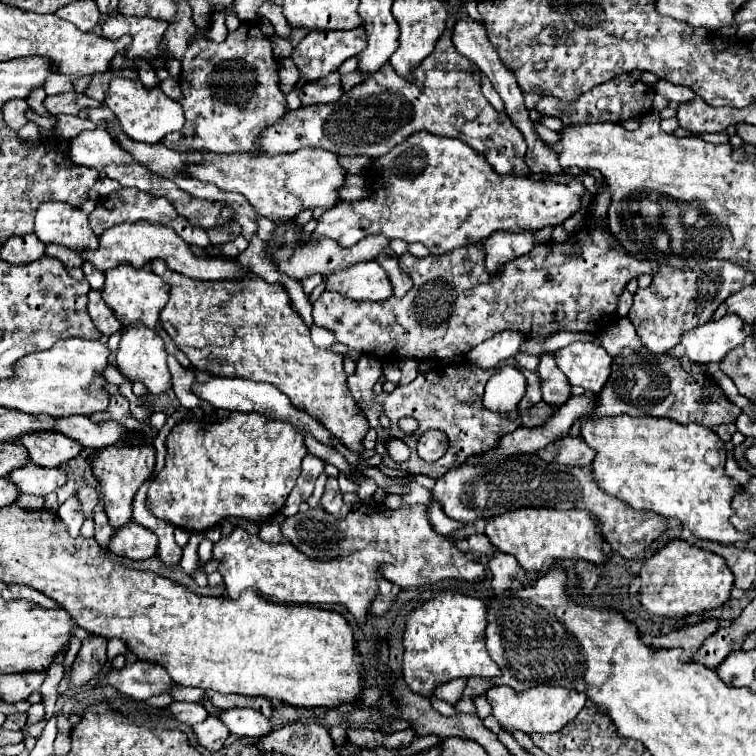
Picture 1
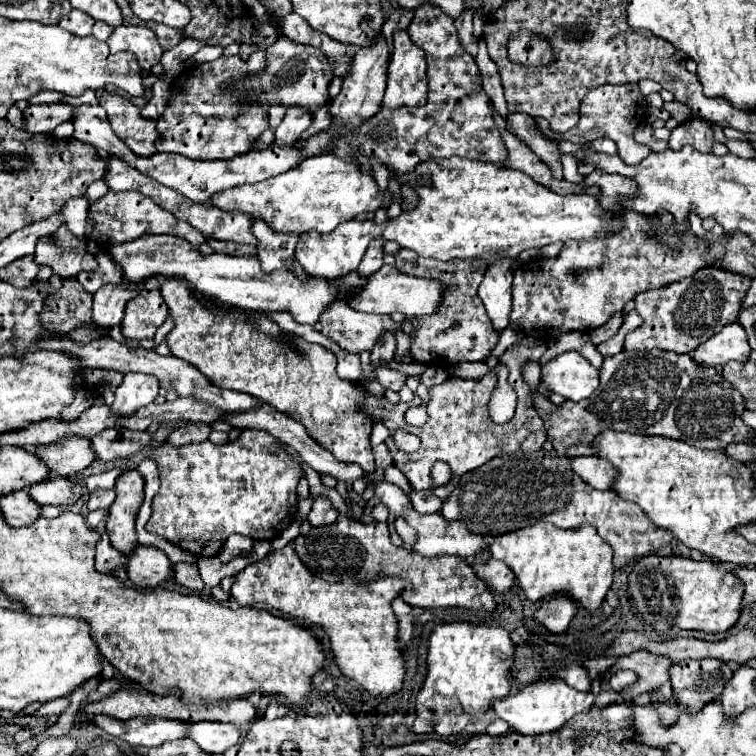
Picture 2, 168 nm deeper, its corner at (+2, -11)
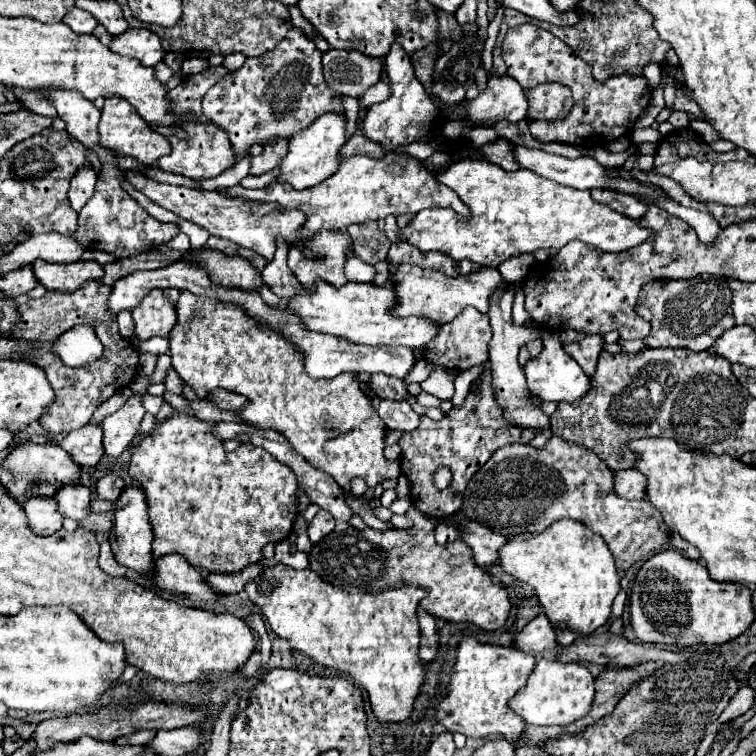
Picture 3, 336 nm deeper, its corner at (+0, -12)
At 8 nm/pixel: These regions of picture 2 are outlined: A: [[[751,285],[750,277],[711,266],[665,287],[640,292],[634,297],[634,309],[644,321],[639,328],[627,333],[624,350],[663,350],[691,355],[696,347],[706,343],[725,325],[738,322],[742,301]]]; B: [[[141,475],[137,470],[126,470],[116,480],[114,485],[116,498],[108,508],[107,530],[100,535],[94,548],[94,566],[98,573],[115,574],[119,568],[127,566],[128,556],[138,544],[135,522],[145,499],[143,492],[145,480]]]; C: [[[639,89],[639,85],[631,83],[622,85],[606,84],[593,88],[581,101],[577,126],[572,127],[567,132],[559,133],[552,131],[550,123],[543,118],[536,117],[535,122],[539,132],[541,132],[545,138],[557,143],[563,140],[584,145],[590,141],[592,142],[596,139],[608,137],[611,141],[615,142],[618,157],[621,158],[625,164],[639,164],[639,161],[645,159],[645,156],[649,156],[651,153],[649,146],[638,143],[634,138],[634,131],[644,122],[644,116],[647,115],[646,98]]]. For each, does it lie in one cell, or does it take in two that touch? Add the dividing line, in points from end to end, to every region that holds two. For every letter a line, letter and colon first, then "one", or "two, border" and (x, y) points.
A: one
B: two, border (106, 532), (110, 544), (127, 556)
C: one

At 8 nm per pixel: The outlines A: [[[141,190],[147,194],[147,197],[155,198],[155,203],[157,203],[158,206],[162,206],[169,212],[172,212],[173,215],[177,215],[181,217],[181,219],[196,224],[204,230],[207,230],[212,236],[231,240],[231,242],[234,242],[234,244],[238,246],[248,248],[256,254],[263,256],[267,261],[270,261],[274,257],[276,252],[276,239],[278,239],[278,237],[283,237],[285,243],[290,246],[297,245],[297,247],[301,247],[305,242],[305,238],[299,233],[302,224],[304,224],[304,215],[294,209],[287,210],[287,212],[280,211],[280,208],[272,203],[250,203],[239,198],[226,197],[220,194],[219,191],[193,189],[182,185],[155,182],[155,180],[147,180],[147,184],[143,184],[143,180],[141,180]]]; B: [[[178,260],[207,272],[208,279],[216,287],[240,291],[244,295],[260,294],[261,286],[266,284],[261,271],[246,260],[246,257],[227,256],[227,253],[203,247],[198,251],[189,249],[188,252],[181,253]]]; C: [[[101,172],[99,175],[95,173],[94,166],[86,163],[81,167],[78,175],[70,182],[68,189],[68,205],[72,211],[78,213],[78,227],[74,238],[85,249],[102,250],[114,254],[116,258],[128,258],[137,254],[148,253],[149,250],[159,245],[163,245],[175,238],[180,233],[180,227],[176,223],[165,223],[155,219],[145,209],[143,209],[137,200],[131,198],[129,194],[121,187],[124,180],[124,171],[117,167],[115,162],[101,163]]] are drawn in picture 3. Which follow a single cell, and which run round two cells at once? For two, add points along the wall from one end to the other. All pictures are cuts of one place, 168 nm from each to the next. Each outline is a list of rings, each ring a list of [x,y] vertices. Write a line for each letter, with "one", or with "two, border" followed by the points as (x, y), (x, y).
A: one
B: one
C: two, border (98, 175), (94, 191), (80, 208), (79, 213)

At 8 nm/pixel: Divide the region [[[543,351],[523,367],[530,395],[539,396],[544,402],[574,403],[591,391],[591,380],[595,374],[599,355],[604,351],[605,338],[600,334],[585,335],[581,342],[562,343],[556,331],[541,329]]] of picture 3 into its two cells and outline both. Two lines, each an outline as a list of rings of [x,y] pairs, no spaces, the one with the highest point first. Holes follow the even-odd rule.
[[[542,328],[541,339],[543,344],[541,355],[530,360],[523,367],[530,395],[539,396],[544,402],[555,401],[558,403],[574,403],[584,398],[591,391],[592,376],[588,376],[576,360],[565,353],[558,332]]]
[[[600,334],[585,335],[581,342],[562,343],[565,353],[572,356],[588,376],[595,374],[599,355],[604,347],[605,338]]]

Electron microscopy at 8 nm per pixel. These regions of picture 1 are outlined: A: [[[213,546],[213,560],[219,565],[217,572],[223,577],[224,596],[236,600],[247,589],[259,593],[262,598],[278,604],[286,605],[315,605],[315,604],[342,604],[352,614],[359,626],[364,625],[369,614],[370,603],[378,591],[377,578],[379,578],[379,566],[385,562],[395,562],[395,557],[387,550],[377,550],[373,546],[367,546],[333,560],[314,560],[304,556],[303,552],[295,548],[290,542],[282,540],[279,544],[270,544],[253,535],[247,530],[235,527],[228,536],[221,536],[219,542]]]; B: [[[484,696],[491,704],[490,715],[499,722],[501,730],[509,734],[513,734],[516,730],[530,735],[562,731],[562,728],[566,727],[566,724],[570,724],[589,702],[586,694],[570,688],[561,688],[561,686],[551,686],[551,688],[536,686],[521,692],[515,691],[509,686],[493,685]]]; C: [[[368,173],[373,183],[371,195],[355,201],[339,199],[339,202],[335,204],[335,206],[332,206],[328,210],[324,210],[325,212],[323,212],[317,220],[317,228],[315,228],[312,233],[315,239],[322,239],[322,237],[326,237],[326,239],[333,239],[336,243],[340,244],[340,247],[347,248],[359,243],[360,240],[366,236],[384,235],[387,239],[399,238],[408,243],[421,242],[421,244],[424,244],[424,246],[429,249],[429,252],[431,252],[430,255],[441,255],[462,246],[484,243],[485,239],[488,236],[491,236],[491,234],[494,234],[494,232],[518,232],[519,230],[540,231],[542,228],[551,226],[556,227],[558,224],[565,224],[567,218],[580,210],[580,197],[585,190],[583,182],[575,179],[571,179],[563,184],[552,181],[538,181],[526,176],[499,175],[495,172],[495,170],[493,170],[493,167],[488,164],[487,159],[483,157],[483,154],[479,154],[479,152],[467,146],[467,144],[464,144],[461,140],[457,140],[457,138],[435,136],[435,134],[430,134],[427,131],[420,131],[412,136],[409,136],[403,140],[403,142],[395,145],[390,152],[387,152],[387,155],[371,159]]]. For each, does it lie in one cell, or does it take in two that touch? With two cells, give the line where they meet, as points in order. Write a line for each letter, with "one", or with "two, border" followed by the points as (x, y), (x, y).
A: one
B: one
C: one

